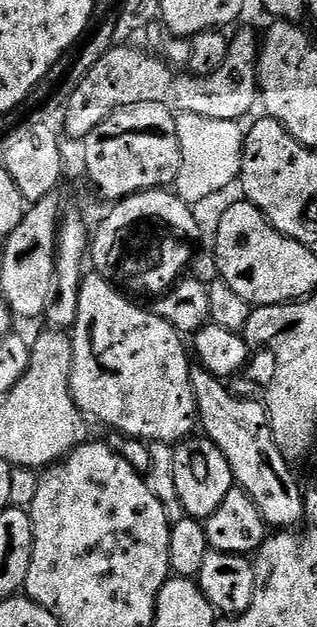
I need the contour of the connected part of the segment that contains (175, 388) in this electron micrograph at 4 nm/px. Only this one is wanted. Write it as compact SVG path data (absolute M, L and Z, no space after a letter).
M102 276L85 277L80 284L80 295L78 296L78 316L76 323L70 327L70 337L72 340L72 375L70 376L70 388L72 389L72 398L76 402L81 414L88 418L97 418L102 420L105 427L116 430L121 430L124 434L129 434L132 438L145 438L145 443L151 444L153 442L170 442L177 443L191 435L192 422L194 426L194 419L197 417L196 413L196 397L192 391L192 371L193 367L188 366L188 358L190 362L190 354L184 351L185 339L182 337L180 331L175 330L166 320L162 320L151 309L143 310L140 306L135 306L131 297L125 296L121 291L117 290L115 286Z

